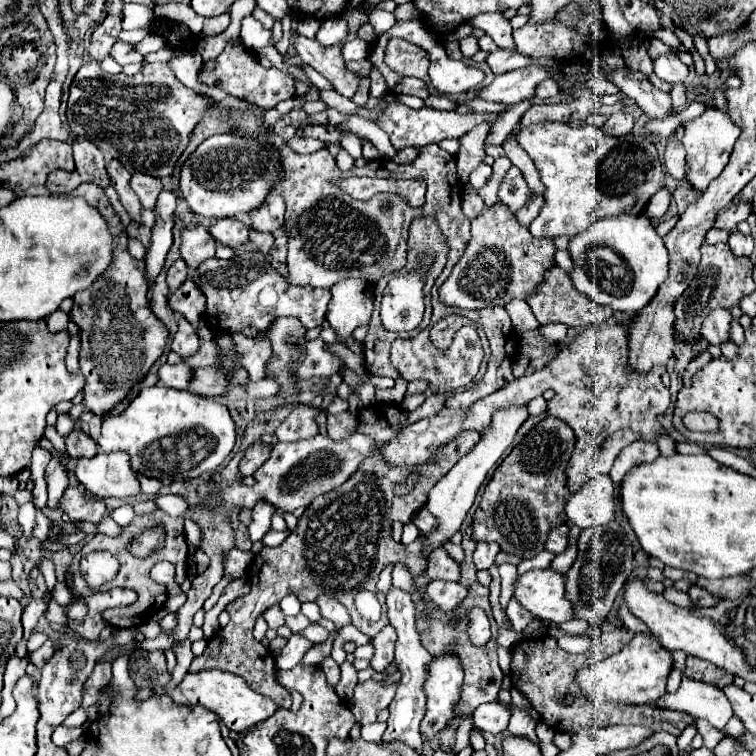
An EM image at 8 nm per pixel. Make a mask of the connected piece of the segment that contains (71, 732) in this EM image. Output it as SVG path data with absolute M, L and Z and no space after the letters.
M61 724L61 726L57 726L55 732L53 732L53 742L55 742L57 746L67 746L69 742L81 738L83 734L85 734L83 728L67 728L67 726Z

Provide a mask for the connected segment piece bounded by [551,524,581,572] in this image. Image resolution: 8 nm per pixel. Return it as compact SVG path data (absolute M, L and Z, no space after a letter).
M571 524L571 536L569 536L569 548L561 554L561 556L557 556L553 562L551 562L551 568L553 570L561 570L561 572L567 572L569 570L569 566L573 564L573 560L575 560L575 552L577 552L577 538L579 538L579 534L581 534L581 528L577 528L575 524Z

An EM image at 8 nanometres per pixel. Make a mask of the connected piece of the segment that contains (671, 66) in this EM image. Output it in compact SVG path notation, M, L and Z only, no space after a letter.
M659 56L657 60L653 60L653 68L655 74L671 86L685 82L685 78L689 76L689 68L679 58L673 56Z

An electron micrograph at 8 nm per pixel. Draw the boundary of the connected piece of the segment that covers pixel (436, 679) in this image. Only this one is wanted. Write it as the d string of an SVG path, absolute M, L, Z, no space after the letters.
M441 652L427 664L425 694L427 714L421 720L421 734L425 740L437 738L449 726L455 716L455 706L461 700L463 668L461 660L453 652Z

